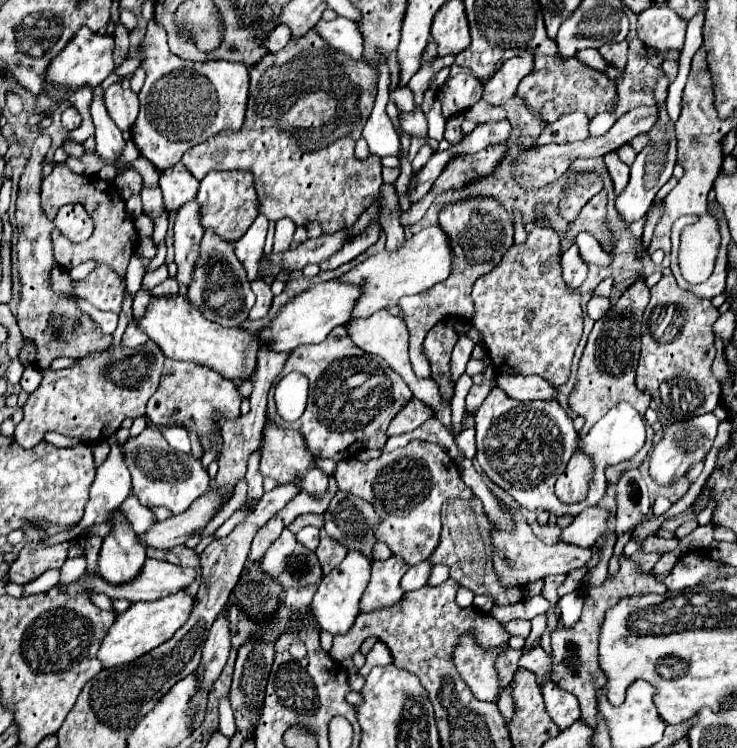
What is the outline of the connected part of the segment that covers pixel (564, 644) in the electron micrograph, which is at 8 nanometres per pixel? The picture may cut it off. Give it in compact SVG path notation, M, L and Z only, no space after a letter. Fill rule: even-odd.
M621 555L619 557L619 571L615 577L607 577L603 581L603 585L599 587L587 587L587 593L583 589L583 613L581 619L573 625L573 627L565 627L561 623L561 619L557 621L557 629L551 633L551 681L573 693L579 701L579 709L581 709L581 721L585 721L589 727L595 729L597 725L597 691L601 691L605 687L605 675L597 665L597 635L599 635L599 627L603 623L605 611L609 607L613 607L619 599L627 597L627 595L647 595L647 593L665 593L667 587L653 575L653 573L645 573L641 569L641 565L637 561L631 561L629 557Z

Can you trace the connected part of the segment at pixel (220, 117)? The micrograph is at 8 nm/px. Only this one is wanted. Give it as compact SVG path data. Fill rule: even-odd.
M149 21L147 35L141 41L139 55L147 73L139 93L139 117L131 127L131 137L143 157L159 171L181 161L181 155L223 129L241 129L249 95L249 67L231 61L193 63L175 57L165 39L165 29ZM149 43L149 45L147 45ZM217 107L217 111L215 111Z

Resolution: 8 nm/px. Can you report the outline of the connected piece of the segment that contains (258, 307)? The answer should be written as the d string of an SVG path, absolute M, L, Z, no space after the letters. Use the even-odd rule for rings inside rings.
M255 279L255 281L251 281L251 287L253 287L253 293L257 295L257 303L251 309L249 319L263 319L271 307L271 299L273 299L271 285L265 283L263 279Z

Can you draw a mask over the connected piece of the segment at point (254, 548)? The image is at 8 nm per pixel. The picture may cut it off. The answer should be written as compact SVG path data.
M273 517L253 539L253 545L251 545L251 553L249 553L249 563L255 563L259 561L265 551L269 549L269 545L281 535L281 531L285 529L285 523L281 517Z

